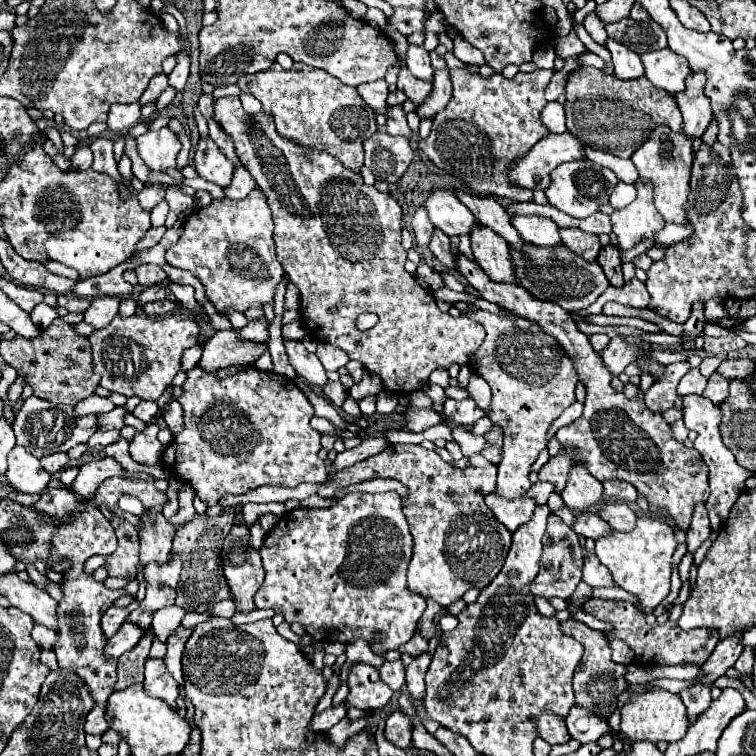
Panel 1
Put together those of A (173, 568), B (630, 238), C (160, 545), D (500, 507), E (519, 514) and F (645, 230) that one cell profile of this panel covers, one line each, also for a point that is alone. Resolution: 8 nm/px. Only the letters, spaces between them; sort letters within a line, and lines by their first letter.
A
B F
C
D E

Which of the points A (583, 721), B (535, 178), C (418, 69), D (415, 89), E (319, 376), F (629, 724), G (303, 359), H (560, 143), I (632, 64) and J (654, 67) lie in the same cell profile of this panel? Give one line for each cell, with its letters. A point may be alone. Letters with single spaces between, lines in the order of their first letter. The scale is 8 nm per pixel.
A
B H
C
D
E G
F
I
J

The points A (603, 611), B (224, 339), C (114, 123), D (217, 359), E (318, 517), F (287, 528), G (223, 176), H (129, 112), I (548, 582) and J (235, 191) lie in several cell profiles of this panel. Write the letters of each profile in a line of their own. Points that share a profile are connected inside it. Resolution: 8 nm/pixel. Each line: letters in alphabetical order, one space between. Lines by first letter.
A
B D
C H
E F
G
I
J

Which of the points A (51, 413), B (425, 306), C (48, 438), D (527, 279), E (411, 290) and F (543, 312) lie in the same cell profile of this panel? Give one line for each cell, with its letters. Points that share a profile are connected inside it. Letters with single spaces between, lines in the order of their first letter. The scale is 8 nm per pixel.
A C
B E
D
F

